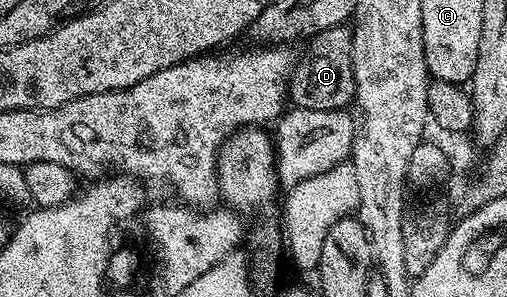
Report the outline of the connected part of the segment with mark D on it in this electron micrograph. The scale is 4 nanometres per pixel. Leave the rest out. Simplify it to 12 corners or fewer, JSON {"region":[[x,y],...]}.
{"region":[[352,31],[310,39],[291,71],[301,110],[355,102]]}

